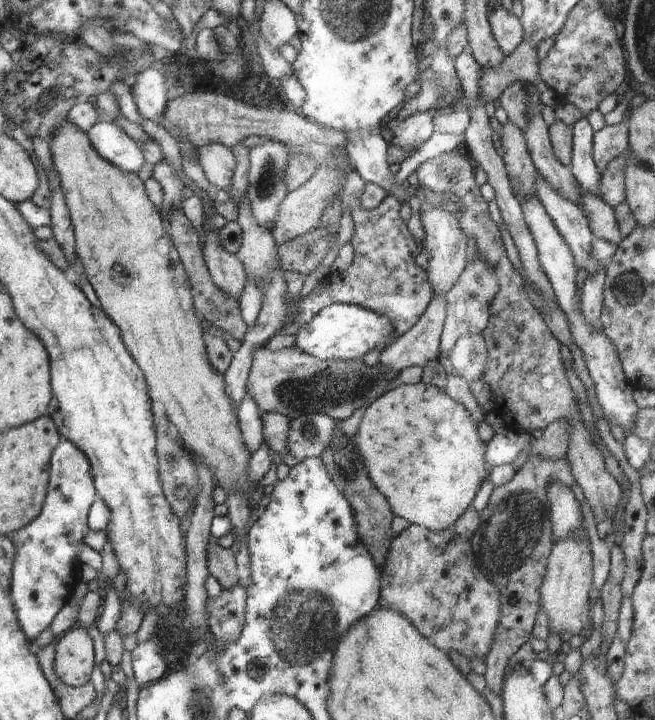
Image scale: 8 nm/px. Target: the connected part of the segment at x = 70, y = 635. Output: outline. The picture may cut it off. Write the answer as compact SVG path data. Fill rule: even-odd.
M70 628L56 644L54 671L70 687L80 687L90 680L94 670L94 646L84 628Z

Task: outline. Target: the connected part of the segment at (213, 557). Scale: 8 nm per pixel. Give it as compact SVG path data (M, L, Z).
M211 538L206 550L206 560L210 575L218 580L223 590L230 590L238 585L238 566L233 548L224 549L218 545L215 538Z

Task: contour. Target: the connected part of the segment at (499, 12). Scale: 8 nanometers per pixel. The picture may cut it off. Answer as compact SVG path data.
M498 5L492 10L491 24L495 29L495 40L503 53L516 52L516 48L524 41L524 28L519 18L512 11Z

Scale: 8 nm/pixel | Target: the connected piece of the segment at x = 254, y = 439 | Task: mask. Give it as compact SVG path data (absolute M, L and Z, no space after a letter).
M246 392L242 402L238 404L238 416L247 448L253 454L260 446L263 446L265 439L263 438L262 412L258 408L256 400L250 396L250 392Z

